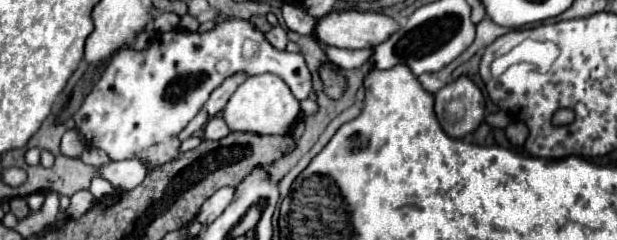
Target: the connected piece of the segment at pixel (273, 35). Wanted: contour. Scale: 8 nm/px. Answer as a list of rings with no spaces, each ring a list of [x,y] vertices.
[[[272,27],[268,33],[264,33],[266,35],[266,41],[272,45],[272,47],[276,47],[276,49],[284,49],[286,47],[286,43],[288,43],[288,37],[286,37],[286,31],[282,29],[282,27]]]

